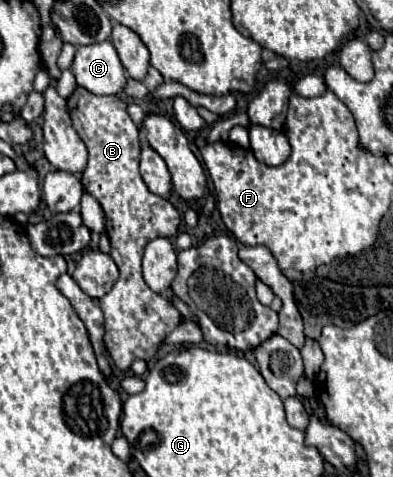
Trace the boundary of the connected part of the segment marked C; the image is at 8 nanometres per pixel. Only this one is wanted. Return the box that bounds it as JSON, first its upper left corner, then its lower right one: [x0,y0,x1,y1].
[71,41,125,95]

